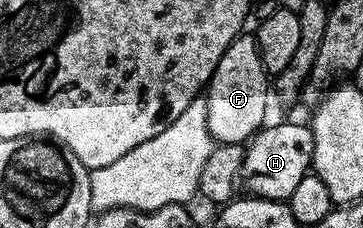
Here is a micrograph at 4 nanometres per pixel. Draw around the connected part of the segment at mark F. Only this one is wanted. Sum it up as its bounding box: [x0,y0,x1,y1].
[204,36,270,146]

